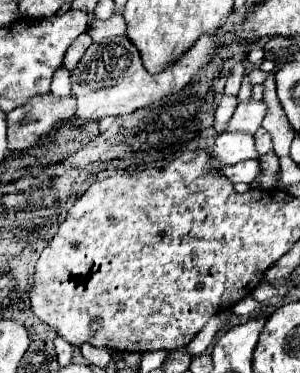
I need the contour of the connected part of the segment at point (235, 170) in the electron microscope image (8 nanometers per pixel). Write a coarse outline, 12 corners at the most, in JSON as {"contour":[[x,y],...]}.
{"contour":[[243,160],[219,170],[233,182],[251,184],[259,160]]}

